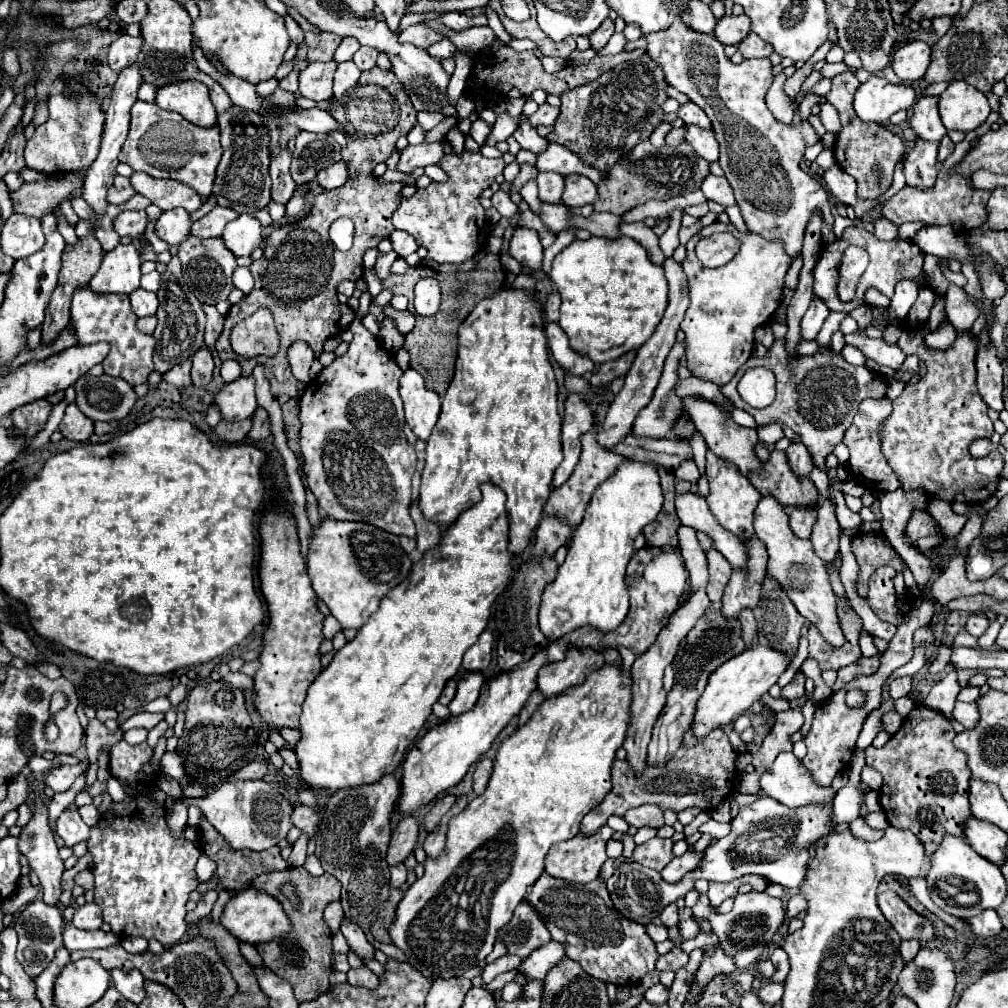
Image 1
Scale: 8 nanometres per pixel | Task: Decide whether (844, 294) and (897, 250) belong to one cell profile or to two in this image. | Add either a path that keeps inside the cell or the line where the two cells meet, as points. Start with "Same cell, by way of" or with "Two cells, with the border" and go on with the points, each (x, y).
Two cells, with the border (844, 252), (847, 247), (856, 245), (865, 249), (869, 256), (868, 267), (857, 285), (855, 298), (851, 301)

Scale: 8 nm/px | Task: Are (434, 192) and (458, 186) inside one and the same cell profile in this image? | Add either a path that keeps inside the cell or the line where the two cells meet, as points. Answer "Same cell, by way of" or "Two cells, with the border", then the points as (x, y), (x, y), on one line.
Same cell, by way of (437, 186)

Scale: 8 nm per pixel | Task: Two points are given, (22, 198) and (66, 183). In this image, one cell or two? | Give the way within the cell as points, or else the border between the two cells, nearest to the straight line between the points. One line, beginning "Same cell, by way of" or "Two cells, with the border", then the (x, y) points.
Same cell, by way of (44, 193)

